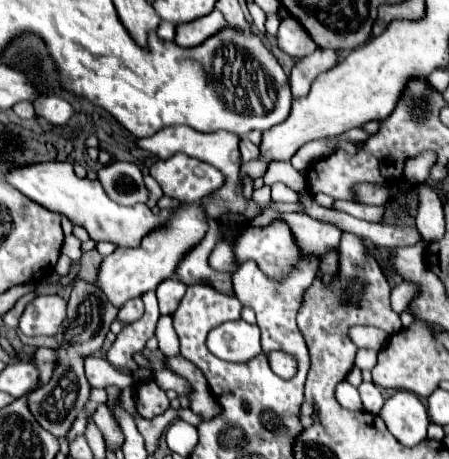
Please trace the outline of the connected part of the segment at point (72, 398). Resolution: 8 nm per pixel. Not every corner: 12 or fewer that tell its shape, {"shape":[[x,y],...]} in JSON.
{"shape":[[74,281],[56,335],[50,383],[28,395],[34,419],[58,439],[84,411],[84,357],[102,347],[118,309]]}

